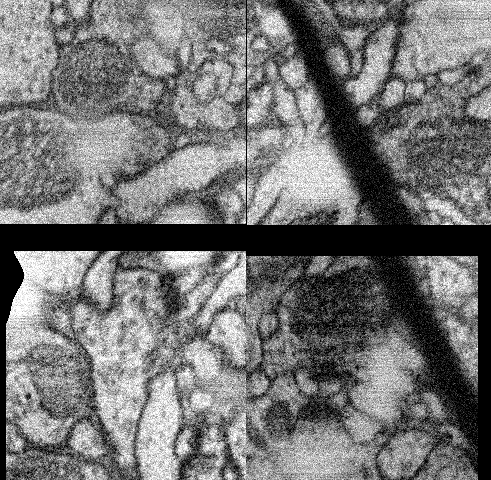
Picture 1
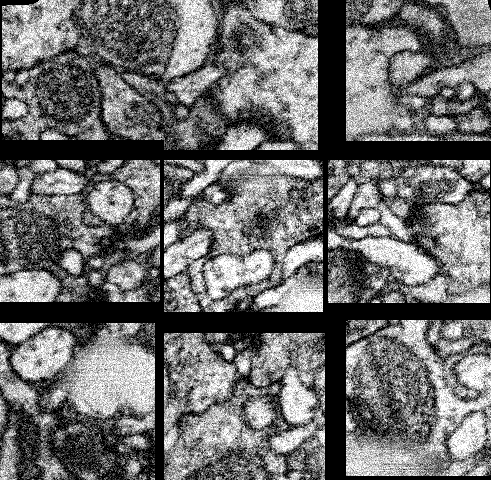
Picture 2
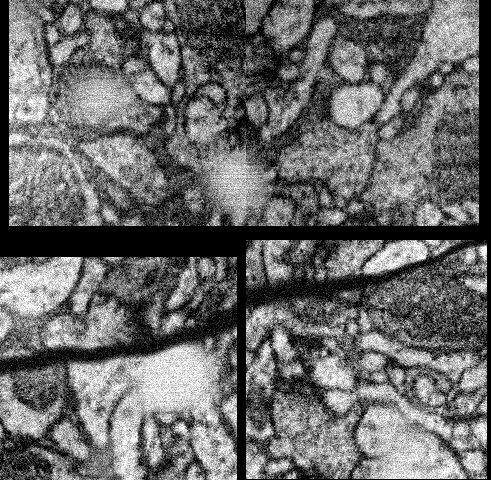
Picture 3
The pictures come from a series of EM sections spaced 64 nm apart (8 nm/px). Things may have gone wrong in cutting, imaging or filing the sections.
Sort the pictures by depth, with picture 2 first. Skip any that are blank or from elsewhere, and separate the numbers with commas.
2, 3, 1

